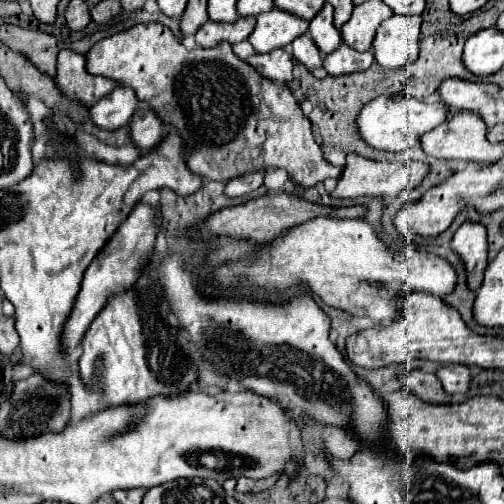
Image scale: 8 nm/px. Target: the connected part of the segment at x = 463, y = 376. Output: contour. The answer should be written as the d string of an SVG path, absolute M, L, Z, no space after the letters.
M441 365L437 371L437 377L449 395L465 395L471 383L469 367L465 365Z

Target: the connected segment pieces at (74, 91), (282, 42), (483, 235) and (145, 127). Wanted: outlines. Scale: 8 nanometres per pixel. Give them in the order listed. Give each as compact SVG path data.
M67 49L57 55L55 85L67 99L79 101L79 105L85 107L91 107L101 95L107 95L117 87L111 79L89 75L85 71L85 55Z
M269 11L265 15L257 15L255 31L249 35L249 43L257 53L269 53L273 49L281 49L289 45L295 37L305 33L309 21L293 19L293 15L285 15L285 11Z
M463 223L451 241L451 249L465 265L467 287L479 289L487 267L487 229L479 223Z
M141 103L129 121L129 135L137 149L149 151L163 139L163 125L155 119L151 107Z

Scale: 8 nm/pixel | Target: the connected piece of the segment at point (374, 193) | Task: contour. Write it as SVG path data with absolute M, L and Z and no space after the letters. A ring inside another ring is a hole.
M347 155L337 187L329 193L337 199L355 197L397 197L409 185L409 169L399 163L371 161L361 155Z

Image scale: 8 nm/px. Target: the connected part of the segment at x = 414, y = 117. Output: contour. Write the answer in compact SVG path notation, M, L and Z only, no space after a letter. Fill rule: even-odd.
M395 95L395 97L377 97L377 99L369 101L359 111L355 125L357 125L359 137L367 145L371 145L375 149L391 151L391 153L401 153L401 151L413 147L423 133L437 127L437 123L441 123L441 119L445 119L445 107L441 107L441 103L437 103L437 101L423 103L413 97Z

